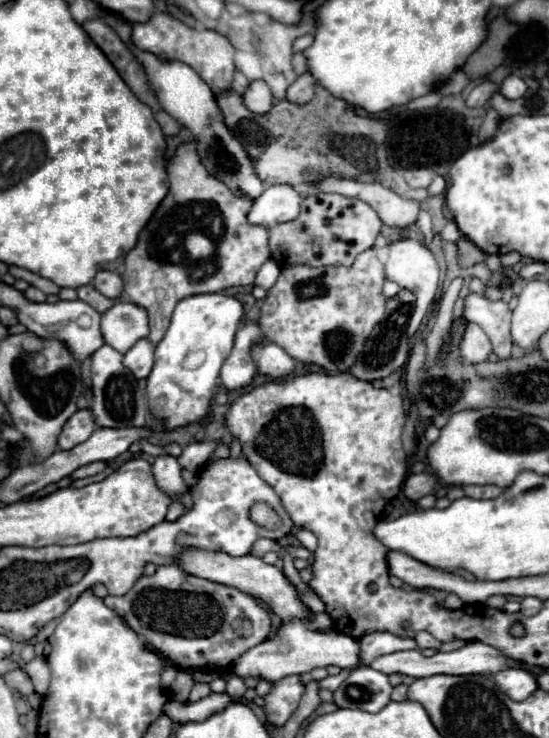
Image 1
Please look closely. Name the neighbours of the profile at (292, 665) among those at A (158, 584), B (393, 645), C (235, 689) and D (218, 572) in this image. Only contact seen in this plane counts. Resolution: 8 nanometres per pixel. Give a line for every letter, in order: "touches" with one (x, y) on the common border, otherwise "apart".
A: touches (208, 664)
B: touches (359, 649)
C: touches (235, 676)
D: touches (294, 617)

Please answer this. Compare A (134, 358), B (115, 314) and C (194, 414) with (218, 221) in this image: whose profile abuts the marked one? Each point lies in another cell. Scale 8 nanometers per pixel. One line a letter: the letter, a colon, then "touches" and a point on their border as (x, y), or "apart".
A: touches (150, 341)
B: touches (144, 309)
C: touches (179, 301)

